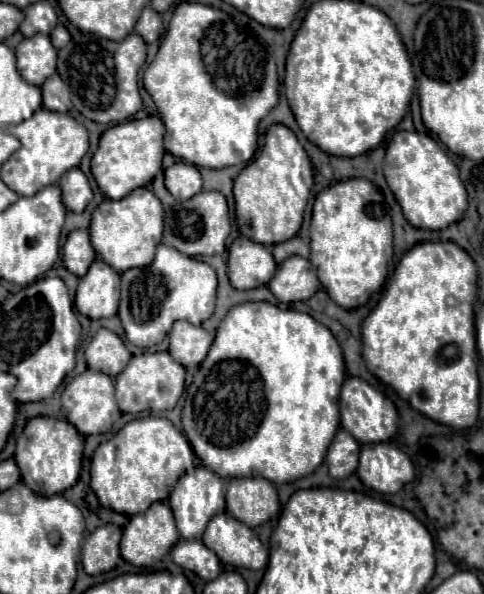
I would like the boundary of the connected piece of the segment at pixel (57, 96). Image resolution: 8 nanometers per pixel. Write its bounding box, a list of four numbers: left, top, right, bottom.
[41,74,71,112]

